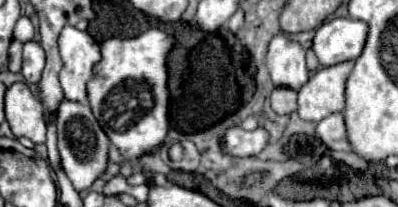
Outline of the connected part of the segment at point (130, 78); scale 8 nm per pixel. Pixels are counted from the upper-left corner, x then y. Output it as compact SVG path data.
M149 28L147 32L133 38L107 38L101 42L101 60L95 64L93 78L87 82L87 106L91 108L95 120L99 122L111 144L117 146L125 158L143 156L145 152L151 152L155 146L163 144L167 138L167 130L169 130L167 56L175 46L177 40L159 28Z

